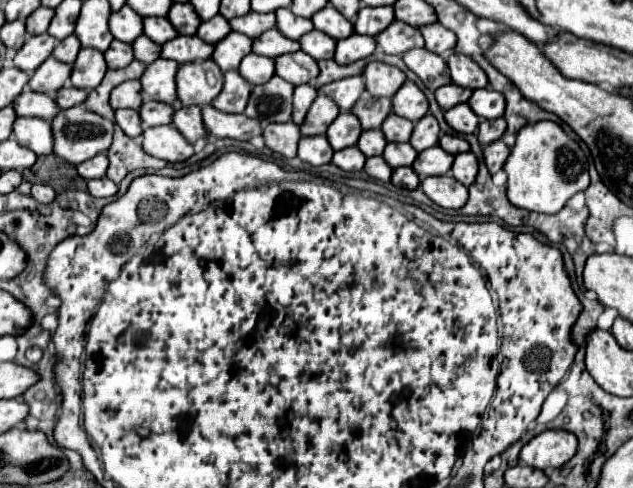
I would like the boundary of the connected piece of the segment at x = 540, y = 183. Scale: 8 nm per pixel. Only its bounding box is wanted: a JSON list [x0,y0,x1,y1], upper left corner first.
[503,119,589,213]

